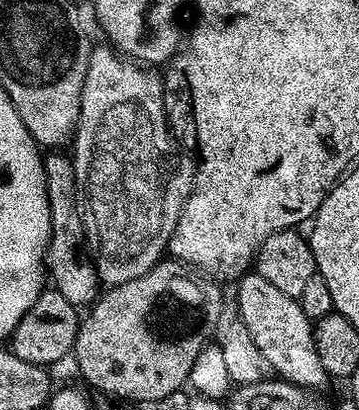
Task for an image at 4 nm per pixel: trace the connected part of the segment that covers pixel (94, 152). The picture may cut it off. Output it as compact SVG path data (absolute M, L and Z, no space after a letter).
M102 46L91 49L90 62L86 66L86 79L82 88L82 103L80 104L80 116L78 117L78 128L74 131L72 139L72 161L76 172L76 188L78 189L78 204L82 212L82 222L86 225L86 233L91 239L98 241L98 254L96 250L96 265L98 277L103 287L119 286L128 280L136 280L136 276L144 276L156 263L167 253L170 237L178 223L178 217L186 197L194 188L194 171L196 162L193 157L186 154L178 154L176 147L170 143L170 134L166 131L166 110L162 107L162 82L153 74L153 69L139 64L134 60L125 62L121 53L109 50Z

